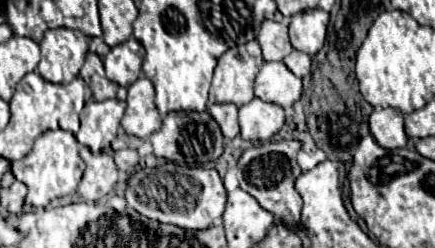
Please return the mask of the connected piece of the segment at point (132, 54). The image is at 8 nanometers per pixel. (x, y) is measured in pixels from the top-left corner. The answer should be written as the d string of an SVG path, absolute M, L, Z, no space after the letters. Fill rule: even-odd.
M128 38L128 42L110 48L102 62L106 68L106 78L128 88L142 74L144 48L140 46L140 42L136 42L136 38Z

